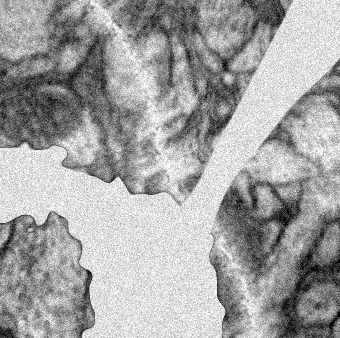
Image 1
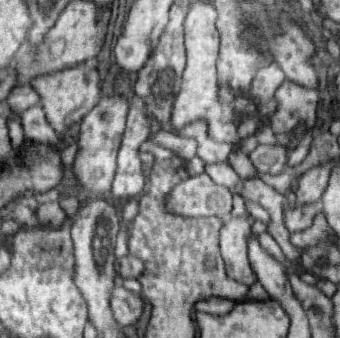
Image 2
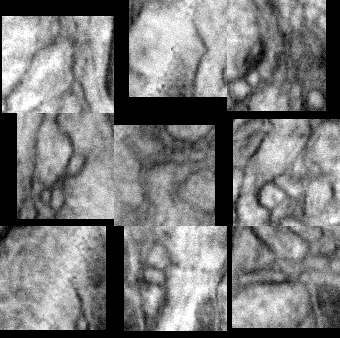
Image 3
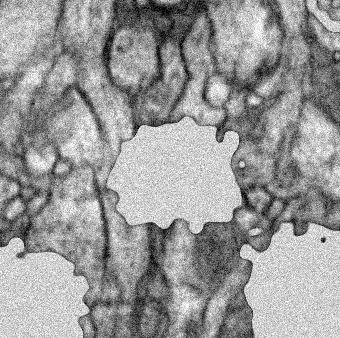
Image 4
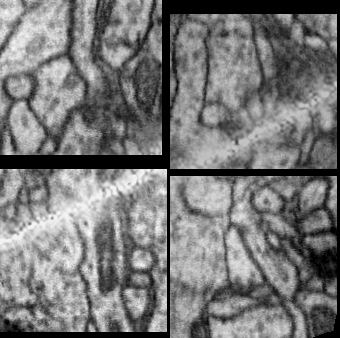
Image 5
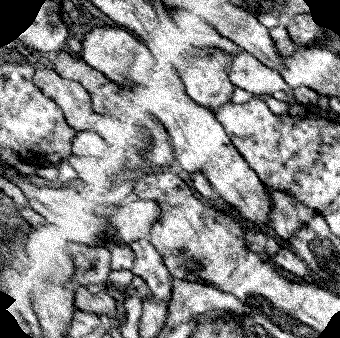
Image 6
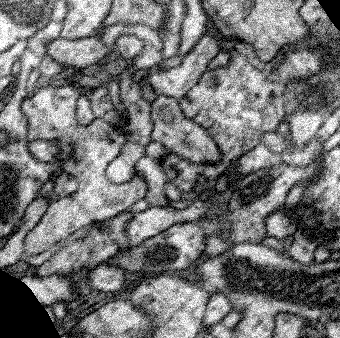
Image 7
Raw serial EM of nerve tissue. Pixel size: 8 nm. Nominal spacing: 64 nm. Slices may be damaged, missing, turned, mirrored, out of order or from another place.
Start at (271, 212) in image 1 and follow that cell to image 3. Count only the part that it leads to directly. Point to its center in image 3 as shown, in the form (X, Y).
(271, 197)

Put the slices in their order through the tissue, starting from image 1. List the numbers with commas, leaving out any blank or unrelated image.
1, 4, 6, 3, 5, 2, 7

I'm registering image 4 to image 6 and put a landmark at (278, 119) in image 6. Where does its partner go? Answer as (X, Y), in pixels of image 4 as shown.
(50, 208)

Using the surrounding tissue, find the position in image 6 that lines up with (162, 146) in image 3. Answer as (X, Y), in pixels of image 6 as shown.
(144, 157)

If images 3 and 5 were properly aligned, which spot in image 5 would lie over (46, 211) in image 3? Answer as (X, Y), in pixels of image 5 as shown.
(25, 209)

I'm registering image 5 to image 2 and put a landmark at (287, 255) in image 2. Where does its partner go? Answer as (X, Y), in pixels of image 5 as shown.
(290, 258)

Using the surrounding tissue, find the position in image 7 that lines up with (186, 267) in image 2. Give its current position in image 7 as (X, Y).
(235, 94)

